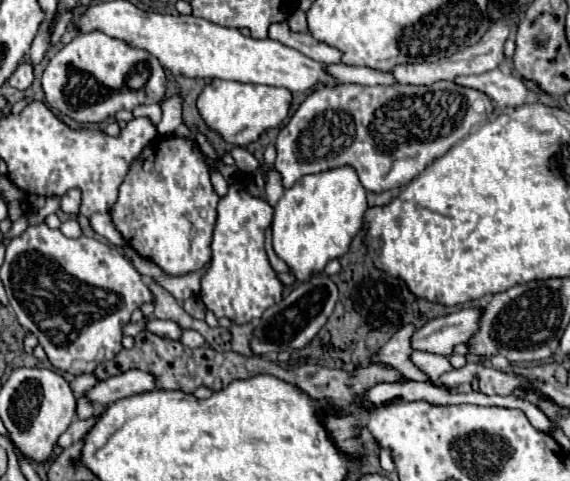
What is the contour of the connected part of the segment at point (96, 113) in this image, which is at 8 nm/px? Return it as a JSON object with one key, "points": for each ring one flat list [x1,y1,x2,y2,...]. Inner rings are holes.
{"points":[[94,31,76,35,72,43,50,59,42,75,42,89,52,109,76,123,88,125,102,123,120,109,132,111,142,103,162,103,166,97,166,75,162,65,158,65,158,59,150,57,150,53],[72,73,78,73,76,81,70,81],[96,81,108,89,96,89]]}

